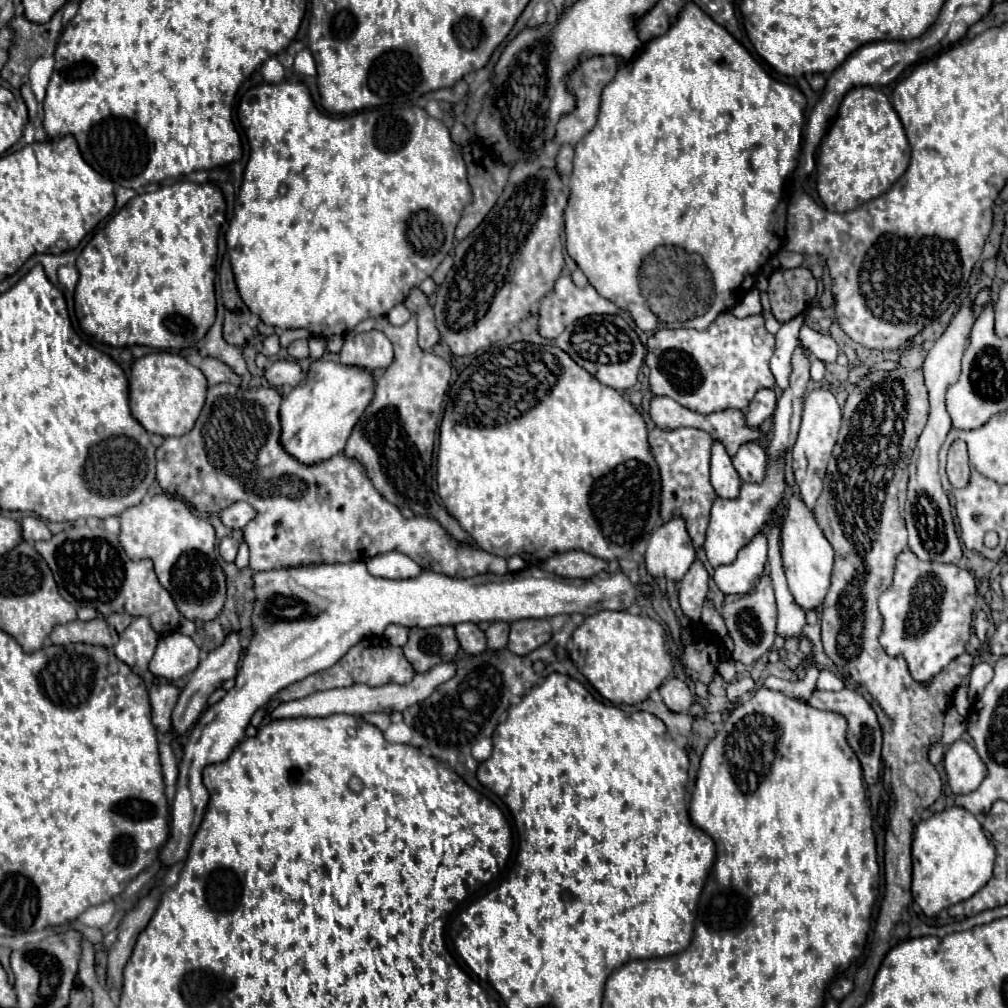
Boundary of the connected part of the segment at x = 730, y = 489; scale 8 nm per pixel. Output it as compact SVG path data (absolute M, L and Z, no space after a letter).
M719 441L713 443L713 455L711 455L711 483L719 497L735 497L739 493L741 479L731 463L731 457L719 445Z

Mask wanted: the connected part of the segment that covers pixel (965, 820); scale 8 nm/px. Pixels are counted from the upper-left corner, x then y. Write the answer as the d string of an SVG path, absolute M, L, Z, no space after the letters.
M949 807L941 813L931 815L929 819L919 821L913 827L911 855L913 855L913 885L911 885L913 899L927 917L935 917L941 909L947 909L975 895L991 879L995 863L995 845L991 841L991 835L983 829L983 825L977 821L973 813L969 813L963 807Z

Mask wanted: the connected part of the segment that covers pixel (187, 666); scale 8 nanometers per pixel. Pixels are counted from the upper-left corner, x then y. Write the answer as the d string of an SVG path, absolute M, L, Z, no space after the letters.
M171 633L159 639L157 651L149 663L149 671L157 677L181 679L197 669L199 655L201 651L191 637L183 633Z

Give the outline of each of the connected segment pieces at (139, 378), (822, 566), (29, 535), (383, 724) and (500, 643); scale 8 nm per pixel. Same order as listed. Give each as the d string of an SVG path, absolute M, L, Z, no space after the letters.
M149 353L137 359L131 367L129 407L133 417L145 427L147 433L157 433L163 437L181 437L189 433L205 405L205 391L205 375L177 353Z
M795 495L789 499L789 515L785 517L781 539L783 539L781 557L783 557L785 577L787 577L787 585L789 585L789 591L795 599L795 603L803 611L821 609L823 599L825 599L825 595L829 591L829 585L831 585L831 571L833 571L835 551L831 549L831 543L823 537L819 525L815 525L813 513Z
M25 517L21 521L21 533L23 533L23 541L27 541L27 543L51 539L51 531L47 529L45 521L41 521L39 517Z
M365 713L365 715L359 715L359 717L361 717L365 723L379 727L381 731L387 729L387 725L391 723L391 719L389 719L387 713Z
M491 623L489 629L485 631L487 649L489 651L499 651L499 649L507 647L507 635L509 635L509 625L507 623Z

